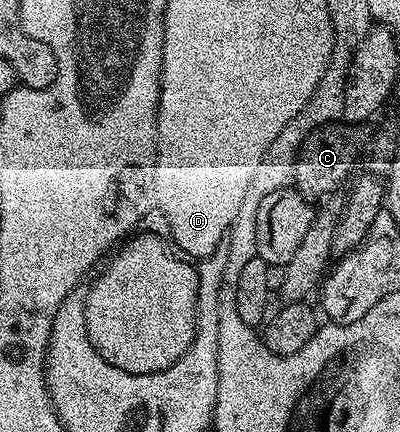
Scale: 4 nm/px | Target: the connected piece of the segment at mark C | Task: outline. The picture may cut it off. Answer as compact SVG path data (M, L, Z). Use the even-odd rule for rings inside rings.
M333 122L310 132L304 140L303 146L300 147L300 155L296 158L294 169L296 191L313 202L319 202L330 193L337 191L341 187L340 183L344 179L347 181L353 175L352 167L355 166L360 151L363 148L365 151L366 145L369 143L370 132L367 132L366 129L364 124Z

